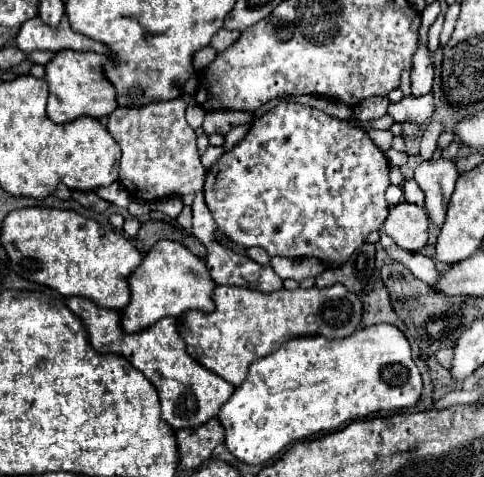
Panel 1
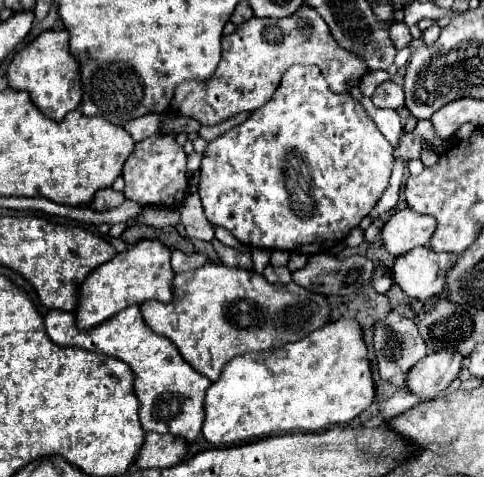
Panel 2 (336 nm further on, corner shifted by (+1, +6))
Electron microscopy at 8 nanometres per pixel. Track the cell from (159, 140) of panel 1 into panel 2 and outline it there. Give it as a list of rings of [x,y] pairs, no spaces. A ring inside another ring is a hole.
[[[152,134],[150,138],[136,144],[136,150],[126,160],[122,176],[126,180],[124,196],[128,200],[138,202],[140,206],[168,206],[176,208],[186,198],[188,178],[186,178],[186,152],[182,146],[176,144],[174,136],[158,136]]]

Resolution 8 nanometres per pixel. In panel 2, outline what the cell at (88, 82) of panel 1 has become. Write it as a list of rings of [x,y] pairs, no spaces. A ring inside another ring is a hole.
[[[46,30],[36,40],[28,42],[8,64],[6,78],[10,88],[28,92],[38,110],[54,122],[60,122],[68,112],[80,106],[82,86],[78,76],[78,62],[72,58],[68,50],[66,30]]]

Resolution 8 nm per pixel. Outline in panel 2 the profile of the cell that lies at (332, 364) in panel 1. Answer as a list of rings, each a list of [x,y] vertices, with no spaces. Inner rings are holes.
[[[336,320],[318,332],[284,348],[270,352],[246,354],[230,360],[218,382],[214,382],[204,396],[204,424],[202,436],[214,446],[236,446],[254,438],[292,434],[292,432],[320,432],[334,424],[350,422],[374,400],[374,382],[368,364],[368,350],[362,340],[362,330],[356,320]]]

